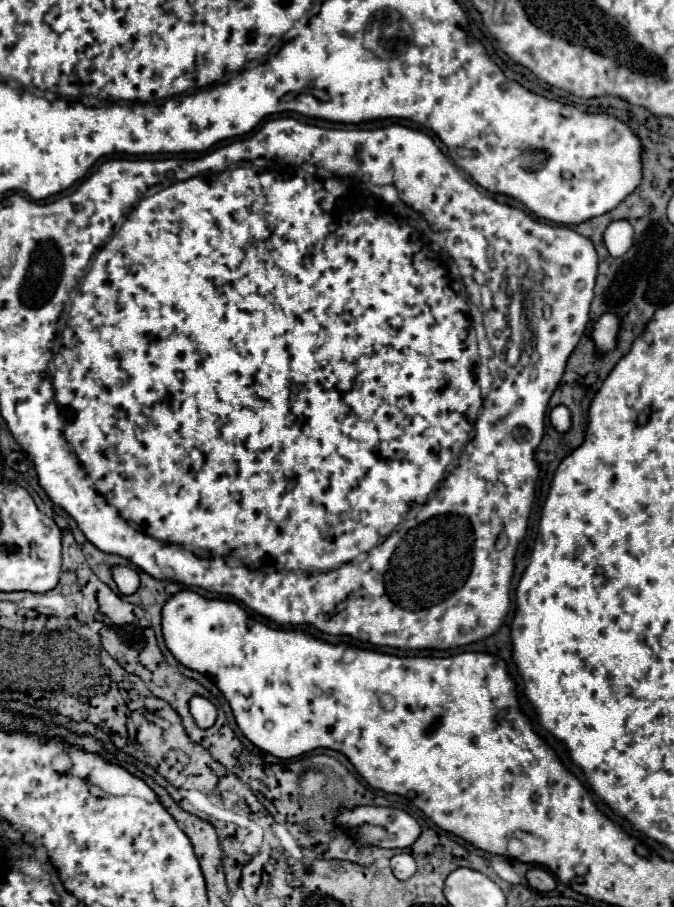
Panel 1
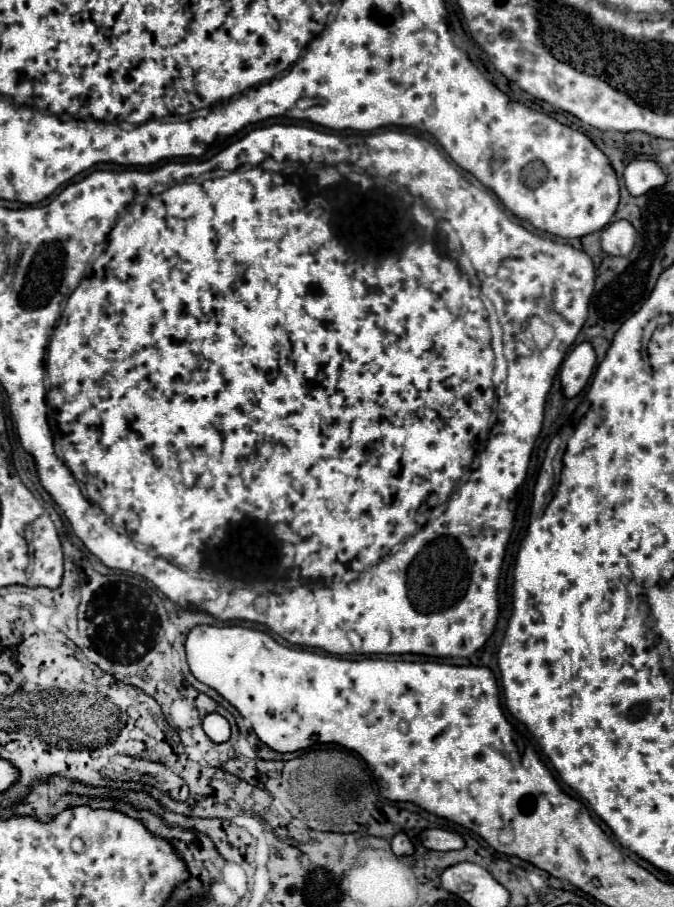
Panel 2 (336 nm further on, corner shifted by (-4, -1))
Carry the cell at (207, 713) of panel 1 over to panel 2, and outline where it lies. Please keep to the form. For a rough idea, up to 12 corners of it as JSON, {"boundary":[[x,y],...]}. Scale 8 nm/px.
{"boundary":[[219,713],[203,719],[203,731],[215,743],[229,739],[229,723]]}

